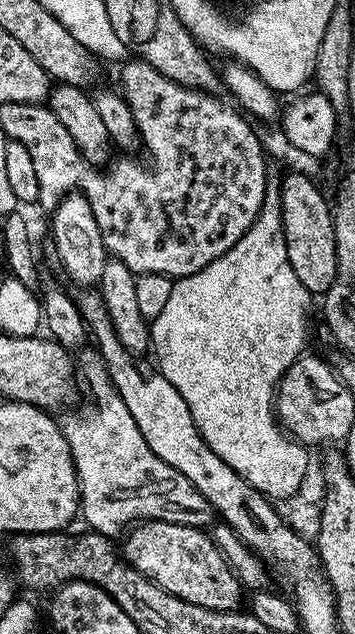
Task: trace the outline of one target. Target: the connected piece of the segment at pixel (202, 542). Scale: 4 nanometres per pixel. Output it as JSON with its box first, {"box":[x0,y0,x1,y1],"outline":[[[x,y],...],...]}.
{"box":[121,520,245,612],"outline":[[[144,520],[126,533],[127,541],[121,544],[121,555],[128,564],[145,574],[145,578],[161,586],[161,590],[185,602],[193,602],[193,606],[218,612],[238,609],[239,599],[243,594],[245,596],[245,588],[233,574],[227,559],[219,552],[214,539],[205,533],[203,528]]]}

